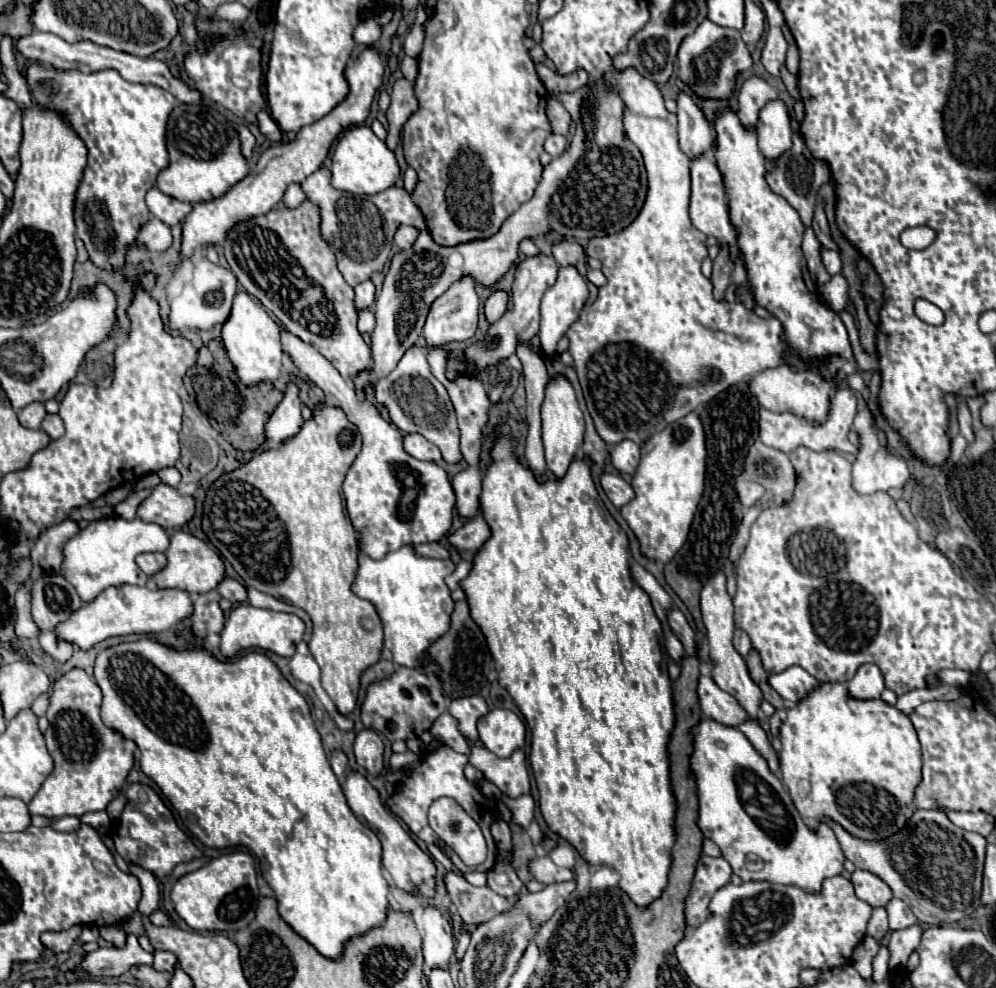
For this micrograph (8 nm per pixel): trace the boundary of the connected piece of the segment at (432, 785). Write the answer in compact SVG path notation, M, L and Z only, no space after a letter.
M440 746L440 748L436 748L436 750L430 750L430 752L426 752L424 754L424 758L422 758L422 762L420 762L420 766L416 766L414 770L410 770L410 772L406 772L406 778L404 778L404 782L402 782L402 788L400 788L400 792L396 792L394 796L390 796L388 800L386 800L386 806L390 808L390 812L392 814L396 814L400 820L404 820L406 822L406 826L420 838L420 840L424 840L426 844L438 844L446 854L448 854L448 858L460 868L460 870L470 870L468 866L464 866L462 862L460 862L460 858L454 854L454 850L450 848L450 846L446 846L438 836L436 836L436 832L428 826L428 808L430 808L430 804L436 800L436 798L442 798L442 796L448 796L448 798L454 798L462 808L464 808L464 812L466 814L470 814L476 822L480 822L480 828L482 828L482 832L484 832L484 838L486 838L486 842L488 842L488 860L484 862L484 864L480 864L476 870L482 870L482 872L486 872L486 870L490 870L492 868L492 864L494 864L494 860L496 860L496 844L494 844L494 840L492 840L492 834L490 834L490 822L486 822L484 820L484 804L482 804L482 794L480 794L480 790L472 784L472 782L468 782L466 780L466 776L464 776L464 766L468 764L468 756L462 756L462 754L458 754L458 752L454 752L452 748L446 748L446 746Z

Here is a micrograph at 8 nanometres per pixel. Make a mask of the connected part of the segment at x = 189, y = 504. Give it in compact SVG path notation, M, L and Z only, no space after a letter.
M160 484L138 506L138 518L162 528L180 528L194 516L194 498L180 496L176 488Z

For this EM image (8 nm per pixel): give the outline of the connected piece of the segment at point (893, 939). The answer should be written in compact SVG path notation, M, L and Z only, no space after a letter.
M910 926L906 930L898 930L890 934L890 942L888 942L888 952L890 952L890 972L896 972L900 968L906 966L908 956L918 948L920 944L920 936L922 936L922 928Z

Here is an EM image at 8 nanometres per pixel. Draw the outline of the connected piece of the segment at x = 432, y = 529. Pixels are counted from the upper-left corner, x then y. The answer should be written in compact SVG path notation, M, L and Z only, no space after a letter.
M282 324L280 342L284 354L292 358L300 374L324 392L328 404L342 408L348 420L362 434L362 452L344 480L344 498L350 520L360 534L360 548L378 560L388 552L398 550L402 544L438 542L452 526L452 512L456 504L448 474L434 462L420 462L406 454L400 430L380 416L376 404L364 394L358 394L352 382L346 382L314 346L302 342Z

